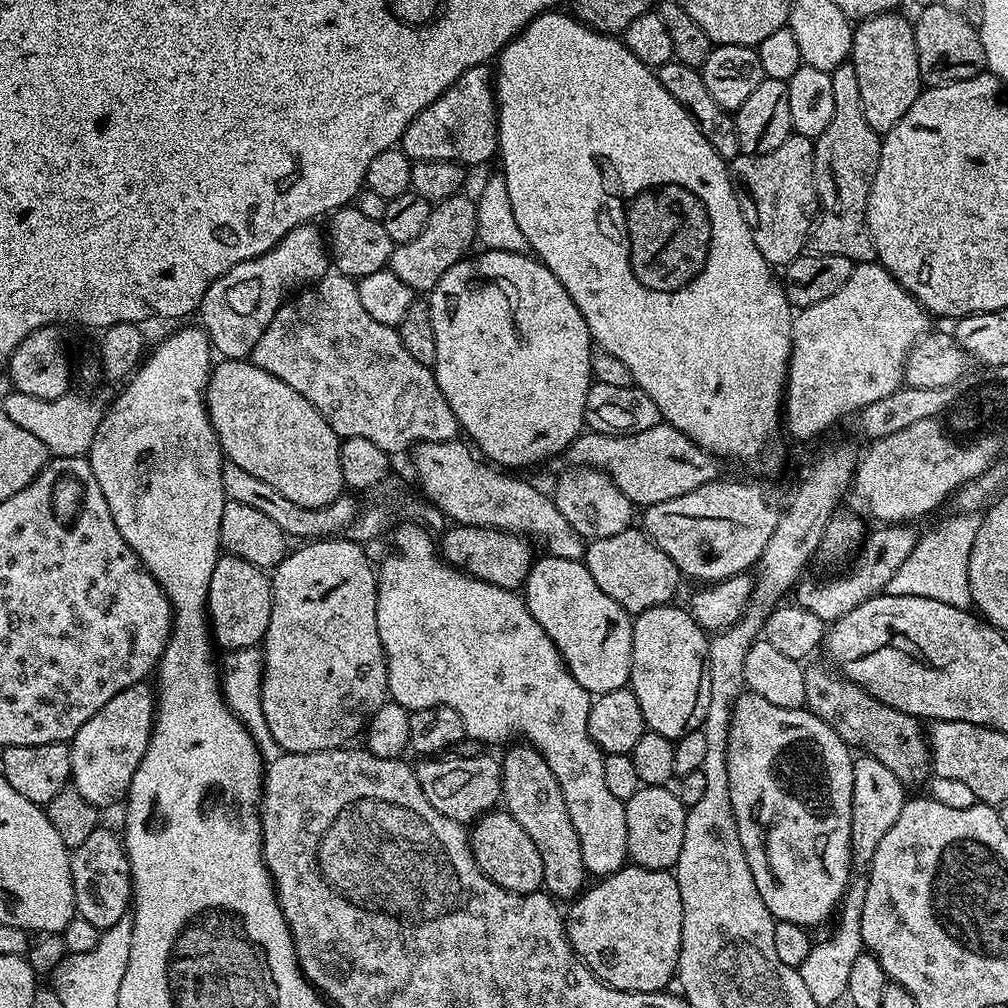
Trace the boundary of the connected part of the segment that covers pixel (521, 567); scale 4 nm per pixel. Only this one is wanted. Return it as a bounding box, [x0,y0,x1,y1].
[438,524,534,590]

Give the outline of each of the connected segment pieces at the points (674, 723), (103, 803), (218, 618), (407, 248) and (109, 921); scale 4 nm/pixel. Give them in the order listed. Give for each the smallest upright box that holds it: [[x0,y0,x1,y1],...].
[[630,602,710,742],[70,682,156,810],[208,554,272,652],[388,194,477,293],[70,826,132,930]]

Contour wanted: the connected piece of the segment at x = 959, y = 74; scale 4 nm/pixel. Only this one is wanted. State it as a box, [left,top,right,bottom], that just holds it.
[914,3,985,86]

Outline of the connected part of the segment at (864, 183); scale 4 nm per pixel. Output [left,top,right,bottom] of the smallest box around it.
[810,63,882,264]

